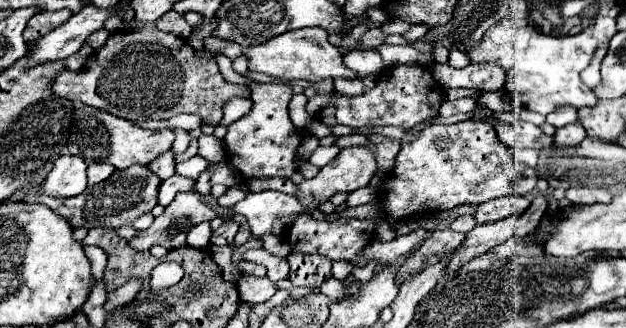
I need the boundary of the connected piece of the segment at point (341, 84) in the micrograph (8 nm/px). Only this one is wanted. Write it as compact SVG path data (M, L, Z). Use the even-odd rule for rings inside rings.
M363 78L337 79L334 81L334 89L346 96L355 96L364 92Z

